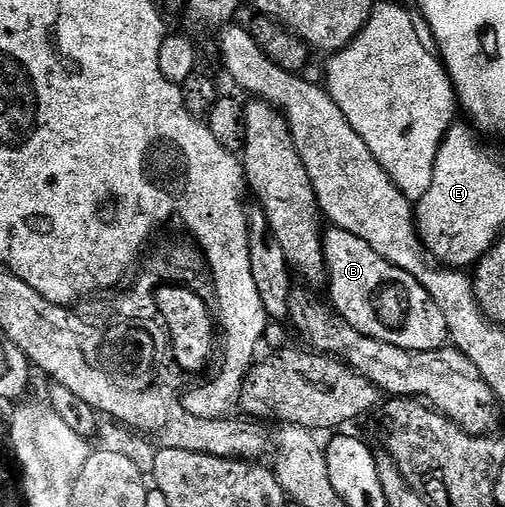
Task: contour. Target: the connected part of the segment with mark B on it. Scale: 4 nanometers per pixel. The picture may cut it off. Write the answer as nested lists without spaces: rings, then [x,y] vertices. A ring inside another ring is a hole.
[[[336,228],[324,231],[321,251],[325,257],[327,291],[333,299],[331,305],[344,318],[345,323],[363,336],[379,340],[383,344],[395,344],[395,348],[410,350],[411,353],[427,353],[438,350],[449,342],[447,320],[439,312],[439,304],[431,300],[427,288],[407,272],[395,268],[383,256],[379,256],[359,236]],[[387,292],[399,294],[401,318],[397,324],[387,324],[379,314],[379,300]]]

